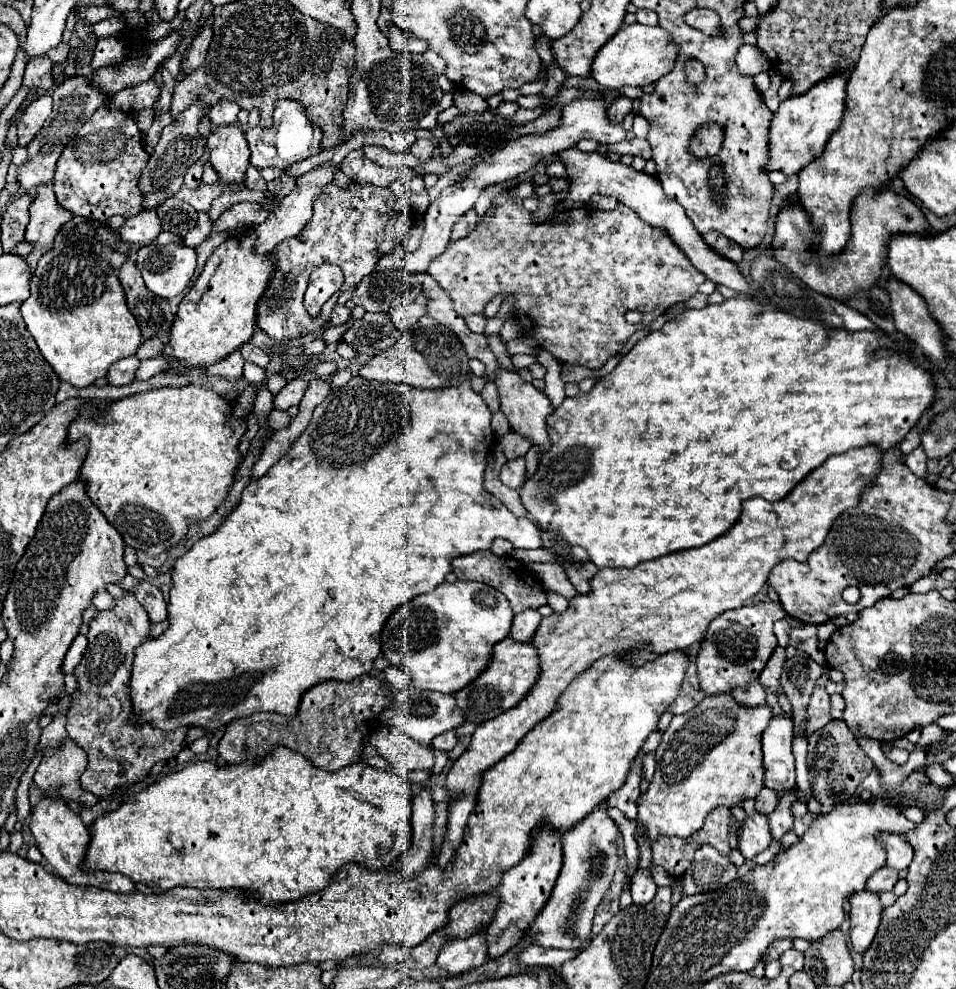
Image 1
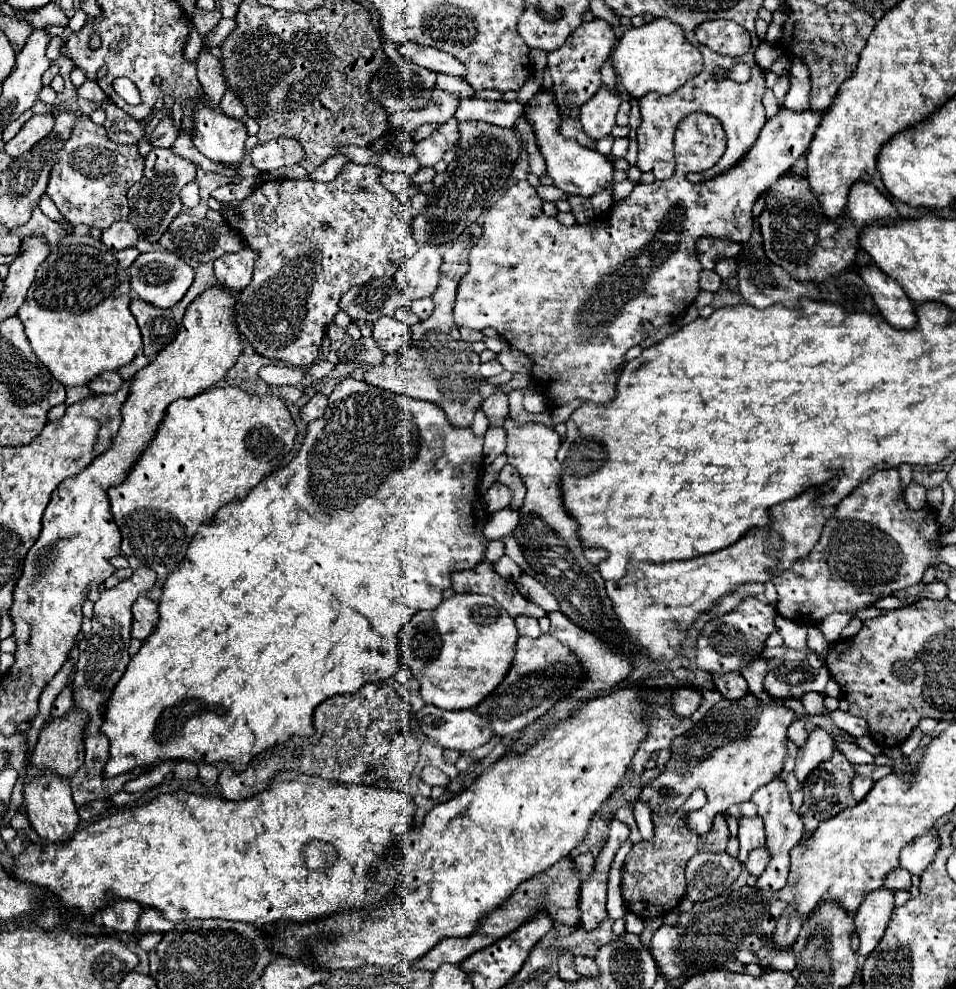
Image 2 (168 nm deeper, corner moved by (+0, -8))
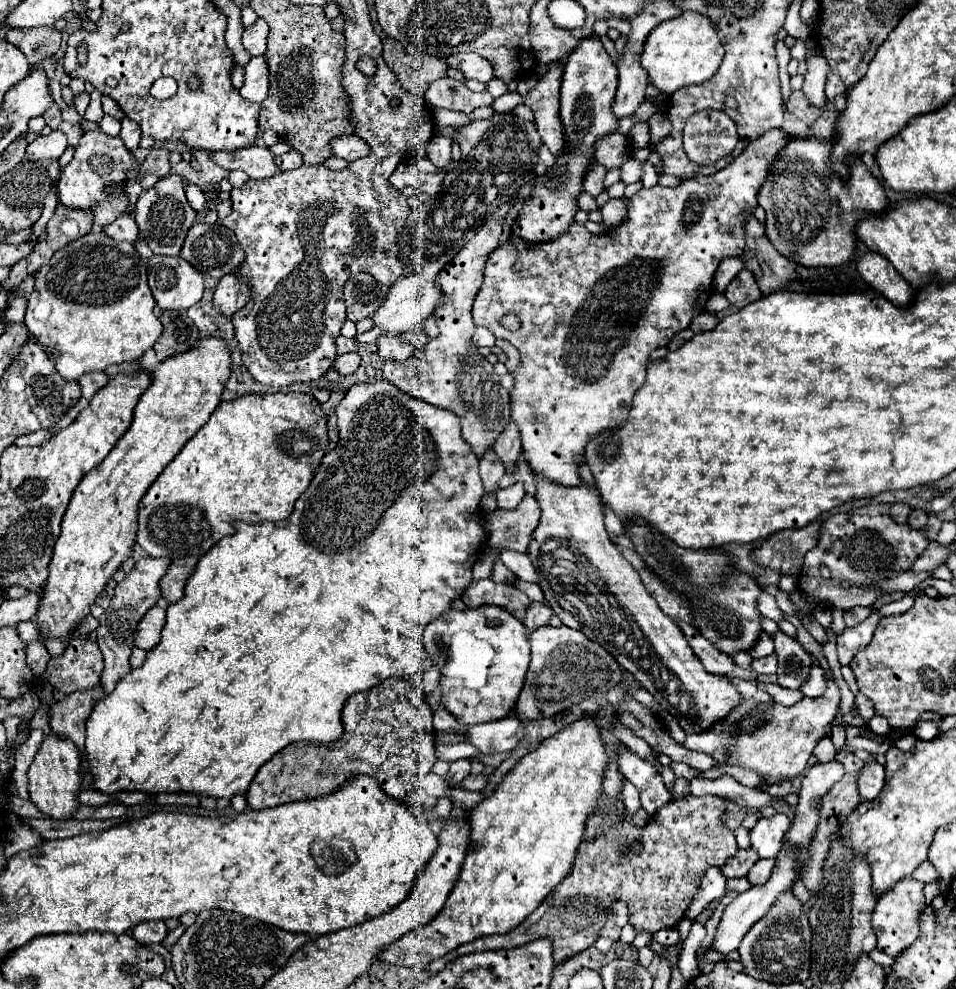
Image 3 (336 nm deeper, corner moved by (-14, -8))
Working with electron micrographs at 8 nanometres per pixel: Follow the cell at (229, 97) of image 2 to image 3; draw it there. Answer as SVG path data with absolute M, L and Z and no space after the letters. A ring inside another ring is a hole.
M253 57L245 65L245 81L239 93L245 101L261 103L267 97L267 89L269 89L269 73L265 65L265 57Z

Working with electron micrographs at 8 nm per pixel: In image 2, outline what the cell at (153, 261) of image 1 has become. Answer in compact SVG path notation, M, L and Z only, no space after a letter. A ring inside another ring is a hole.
M167 251L141 253L129 267L129 273L131 273L131 289L135 297L159 309L171 309L175 303L179 303L193 283L193 269L185 265L181 257L177 257L175 253L167 253Z

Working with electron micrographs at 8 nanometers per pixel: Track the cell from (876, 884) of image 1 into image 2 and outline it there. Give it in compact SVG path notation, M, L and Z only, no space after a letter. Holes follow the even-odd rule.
M893 869L893 873L885 879L887 889L909 889L911 887L911 873L907 869Z

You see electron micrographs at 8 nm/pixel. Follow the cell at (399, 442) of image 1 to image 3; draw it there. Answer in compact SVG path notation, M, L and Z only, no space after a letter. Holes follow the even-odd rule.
M375 381L375 383L359 383L359 385L353 385L347 395L343 397L343 401L337 405L337 427L339 427L339 441L335 445L335 449L327 451L319 463L319 467L315 469L315 475L307 487L307 491L295 501L295 507L293 507L293 513L289 517L285 517L283 521L261 521L257 525L247 525L247 523L233 523L235 527L235 533L233 535L227 535L223 537L219 543L215 543L197 563L197 569L195 573L187 579L187 585L185 585L185 591L183 591L183 597L175 603L171 603L167 607L167 621L165 621L165 627L163 627L163 633L161 633L161 641L149 651L145 663L137 669L133 669L127 677L123 677L123 681L117 683L117 689L109 695L105 695L95 707L93 707L93 713L89 715L87 719L87 741L85 741L85 749L87 749L87 769L91 769L91 773L95 771L95 789L101 791L101 793L115 793L115 791L147 791L147 793L163 793L163 791L169 791L169 793L201 793L201 795L211 795L211 797L233 797L235 793L245 793L249 789L249 783L253 781L255 773L259 771L259 767L263 767L275 753L279 753L283 747L295 743L295 741L319 741L319 743L331 743L335 739L341 737L343 733L343 725L341 725L341 709L343 709L343 703L353 695L353 693L359 693L359 691L367 691L375 685L379 685L383 679L387 677L399 677L399 679L409 679L413 677L419 669L421 669L421 663L423 659L427 657L427 653L423 651L423 645L421 645L421 635L423 635L423 629L427 627L427 623L431 623L435 617L439 617L441 613L445 613L453 599L457 599L463 591L463 585L471 583L473 581L473 565L479 561L479 555L483 551L483 545L487 541L487 535L483 531L483 513L479 509L479 501L485 493L483 489L483 481L481 481L481 475L479 475L479 457L471 451L471 447L463 441L461 437L461 427L459 427L459 417L447 409L441 409L441 407L435 407L435 405L429 405L417 397L411 397L403 391L399 391L395 385L391 385L389 381Z

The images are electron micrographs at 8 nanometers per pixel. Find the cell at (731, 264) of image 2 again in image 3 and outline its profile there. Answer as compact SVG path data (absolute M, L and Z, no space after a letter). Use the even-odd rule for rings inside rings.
M743 269L725 289L725 297L729 299L731 305L735 305L737 309L743 309L745 305L761 299L761 291L759 291L759 285L753 277L751 271Z

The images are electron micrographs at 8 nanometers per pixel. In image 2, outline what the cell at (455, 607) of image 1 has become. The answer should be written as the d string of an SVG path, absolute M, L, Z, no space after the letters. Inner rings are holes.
M453 595L445 599L433 611L417 613L399 633L399 649L403 663L411 669L411 673L421 683L421 697L429 705L437 705L441 709L459 711L459 709L475 709L503 679L513 661L513 645L517 643L517 627L513 617L487 595Z

